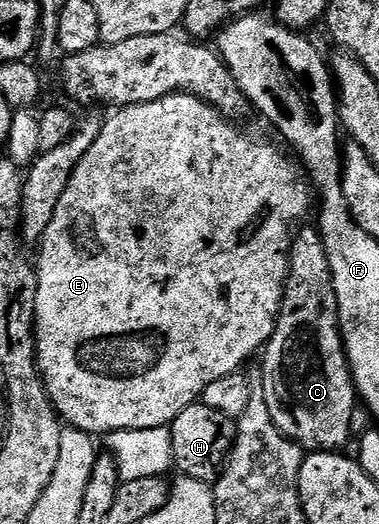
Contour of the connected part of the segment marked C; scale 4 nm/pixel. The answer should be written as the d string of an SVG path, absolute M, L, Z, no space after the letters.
M300 228L291 239L287 285L283 289L283 306L279 308L279 318L275 320L273 335L267 341L261 353L261 358L263 357L263 386L261 386L261 392L265 403L269 407L269 415L273 415L273 423L291 441L302 445L304 450L307 451L339 451L344 448L342 445L351 437L351 420L355 417L355 401L357 405L355 380L351 374L351 364L347 358L347 348L343 342L343 332L339 326L339 304L333 287L333 271L329 267L329 255L325 255L323 237L319 234L318 228L302 229Z

